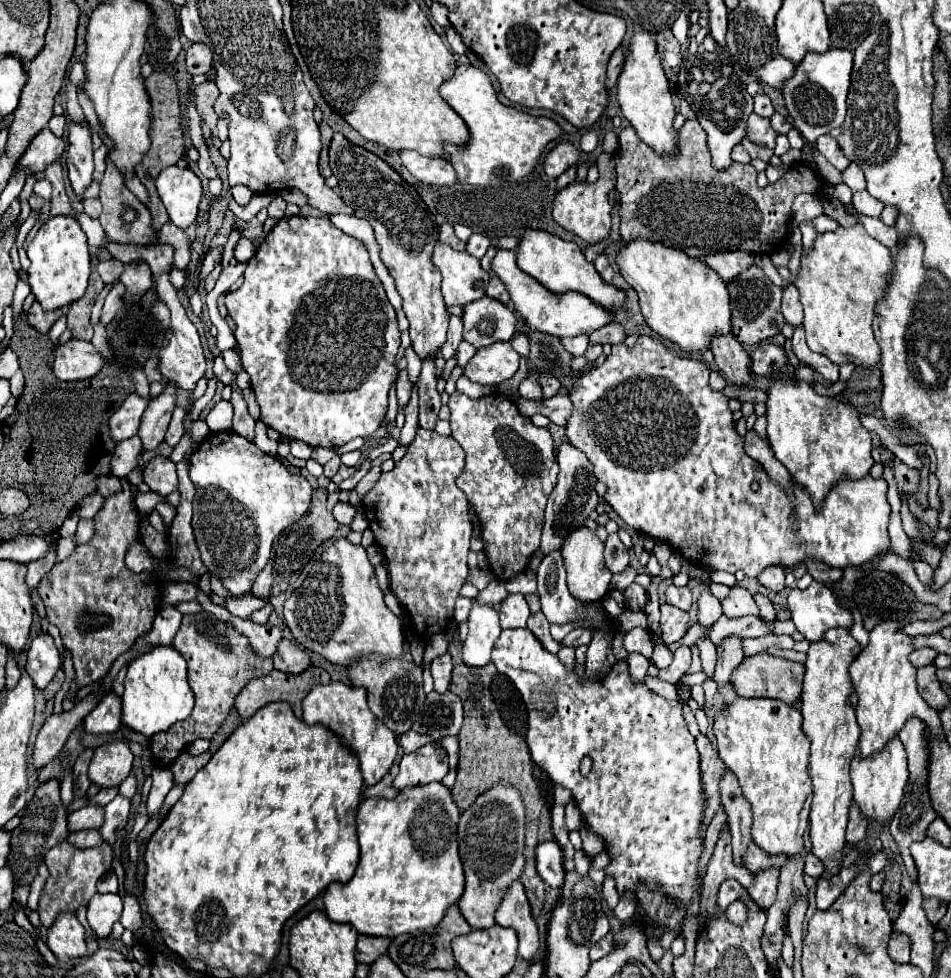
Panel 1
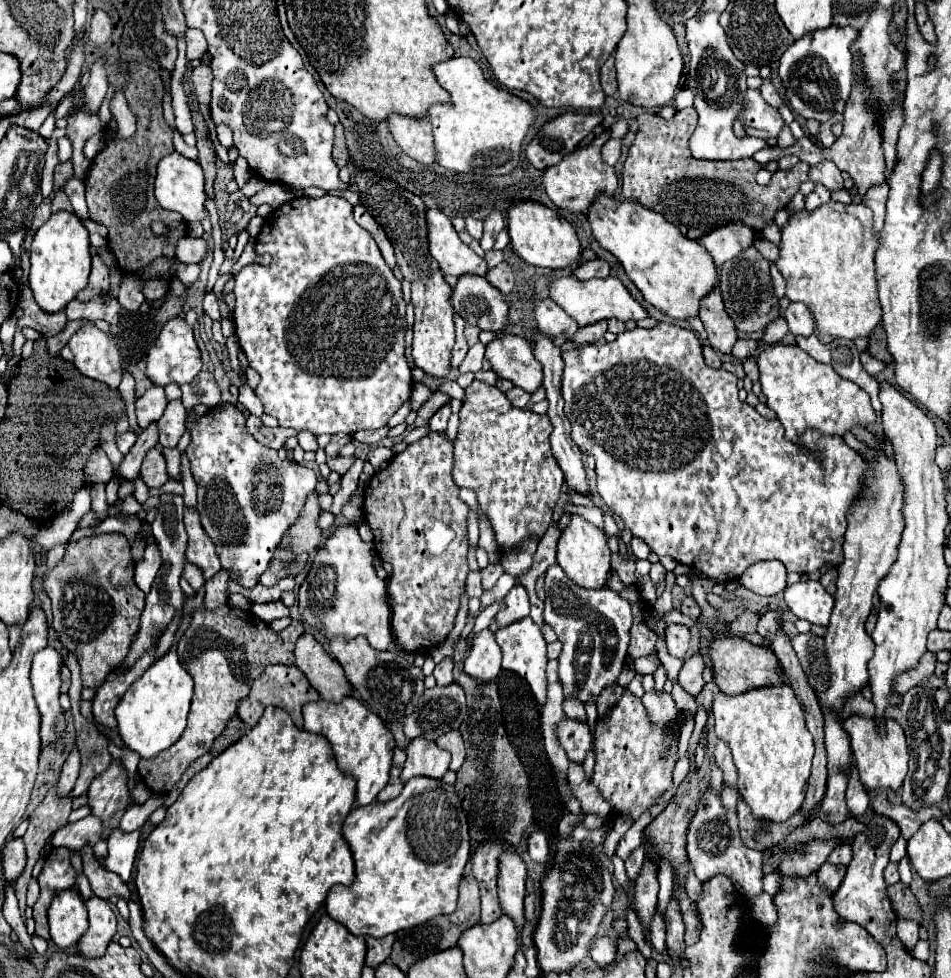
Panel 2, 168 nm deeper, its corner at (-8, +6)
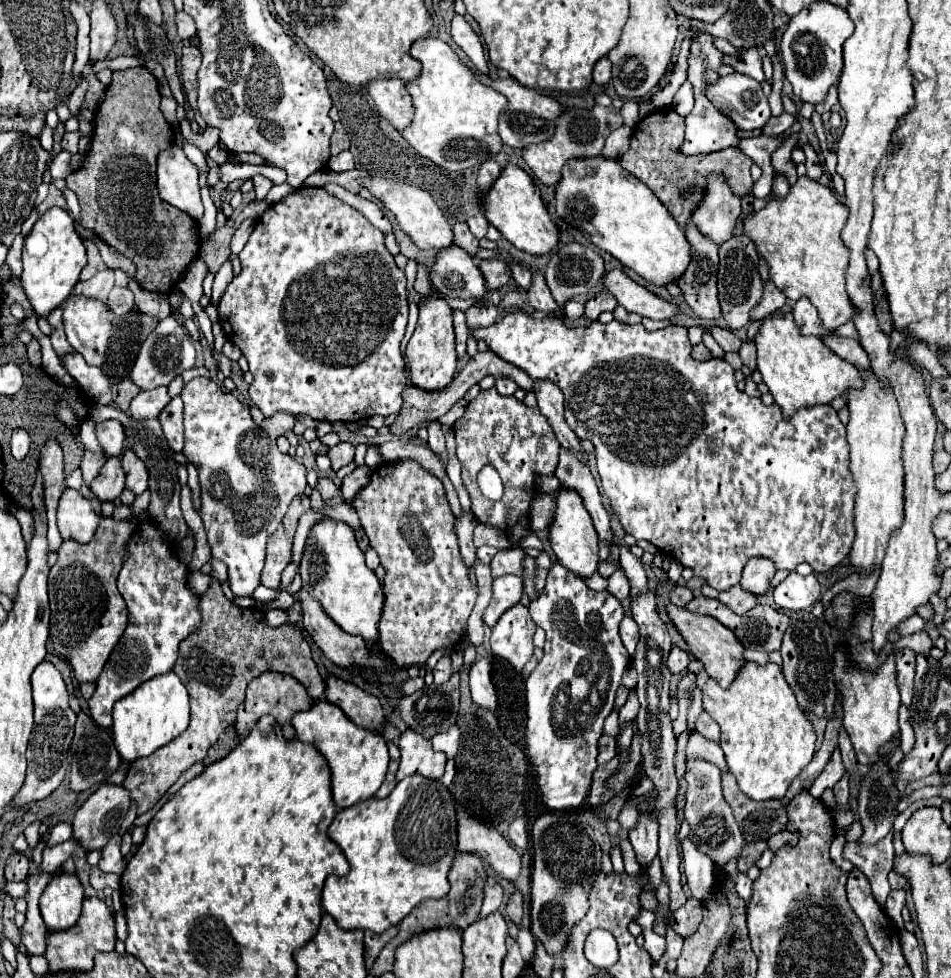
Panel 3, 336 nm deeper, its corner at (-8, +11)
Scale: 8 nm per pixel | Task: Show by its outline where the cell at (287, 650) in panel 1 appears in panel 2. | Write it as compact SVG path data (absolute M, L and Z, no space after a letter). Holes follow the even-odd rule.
M303 634L295 644L297 668L305 674L315 690L319 690L321 700L341 702L353 694L343 668L325 652L325 648L311 636Z

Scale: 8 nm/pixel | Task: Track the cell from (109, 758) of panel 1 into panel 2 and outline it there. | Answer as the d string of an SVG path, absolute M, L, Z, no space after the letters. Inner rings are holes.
M113 760L113 764L101 774L101 778L95 778L87 792L91 814L97 816L103 822L103 834L101 840L107 840L113 830L119 828L121 816L129 806L129 788L127 788L127 774L119 760Z

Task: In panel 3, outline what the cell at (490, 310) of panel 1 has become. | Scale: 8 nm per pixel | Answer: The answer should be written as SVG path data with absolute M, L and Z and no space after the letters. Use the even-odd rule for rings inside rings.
M457 245L439 251L429 279L433 289L455 299L483 301L483 297L489 293L487 283L483 281L483 275L479 273L473 257Z

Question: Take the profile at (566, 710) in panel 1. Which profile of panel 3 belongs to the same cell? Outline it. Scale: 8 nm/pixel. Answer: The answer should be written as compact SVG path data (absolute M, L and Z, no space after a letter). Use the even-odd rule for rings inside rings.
M521 603L507 609L491 631L491 649L497 657L509 661L517 671L523 671L533 657L533 635L537 625L529 617L529 609Z

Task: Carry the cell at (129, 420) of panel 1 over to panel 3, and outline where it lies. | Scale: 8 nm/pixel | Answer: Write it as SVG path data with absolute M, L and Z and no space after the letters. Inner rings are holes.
M157 387L151 391L141 391L133 401L131 401L131 415L139 421L157 417L163 407L171 401L167 395L167 387Z

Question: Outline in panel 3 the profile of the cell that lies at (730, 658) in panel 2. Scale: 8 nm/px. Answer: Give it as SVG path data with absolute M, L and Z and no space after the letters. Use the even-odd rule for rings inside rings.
M669 605L667 607L667 613L671 617L671 621L675 623L675 627L679 629L679 633L685 637L691 653L695 655L695 659L703 661L705 663L705 669L709 673L711 679L715 679L721 687L729 687L731 681L737 677L739 669L745 665L745 645L731 633L731 629L727 629L723 623L715 621L713 617L707 617L707 615L699 615L699 613L691 613L683 607L675 607L675 605Z

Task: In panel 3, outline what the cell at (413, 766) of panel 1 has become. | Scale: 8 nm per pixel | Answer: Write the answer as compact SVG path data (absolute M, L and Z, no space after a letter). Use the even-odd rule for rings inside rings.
M407 729L401 735L399 749L401 749L401 763L399 763L399 771L397 771L397 781L401 781L403 777L407 777L411 773L419 773L429 779L441 779L441 775L445 771L447 755L433 751L431 741L427 741L419 733Z

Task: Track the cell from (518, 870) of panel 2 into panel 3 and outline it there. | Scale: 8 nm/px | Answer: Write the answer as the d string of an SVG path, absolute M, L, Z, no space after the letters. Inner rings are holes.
M457 813L457 827L457 849L461 853L477 851L477 855L493 869L499 879L505 879L509 883L517 881L521 873L521 855L499 831L467 817L465 813Z

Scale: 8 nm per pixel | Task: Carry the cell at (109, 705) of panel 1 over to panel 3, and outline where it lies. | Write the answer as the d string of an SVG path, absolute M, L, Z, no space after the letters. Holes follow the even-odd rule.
M151 521L141 523L129 541L129 555L119 573L117 587L129 609L129 625L105 663L97 679L97 689L89 699L89 713L101 727L111 727L111 709L115 701L147 679L173 669L179 643L189 633L197 631L201 621L199 597L187 589L187 567L165 541L165 533Z

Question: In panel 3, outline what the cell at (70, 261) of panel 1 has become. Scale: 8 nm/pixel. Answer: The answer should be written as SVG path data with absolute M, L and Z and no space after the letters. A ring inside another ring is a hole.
M51 207L37 219L31 233L25 237L23 245L21 281L35 313L45 317L53 309L61 307L63 301L67 301L67 297L71 295L75 283L79 281L79 273L85 265L87 265L85 245L75 229L73 217L61 207Z

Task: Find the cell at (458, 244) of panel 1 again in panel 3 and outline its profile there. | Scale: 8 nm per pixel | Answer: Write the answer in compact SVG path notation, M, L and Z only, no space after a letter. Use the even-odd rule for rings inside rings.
M461 221L461 223L455 223L453 227L453 235L455 235L455 241L459 247L463 247L469 255L475 255L477 249L479 249L479 239L469 231L467 223Z

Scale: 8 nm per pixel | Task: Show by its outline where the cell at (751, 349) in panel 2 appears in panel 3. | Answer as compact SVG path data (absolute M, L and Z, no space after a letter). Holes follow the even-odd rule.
M713 325L713 327L711 327L711 335L713 335L713 339L721 345L723 351L733 351L733 353L737 353L737 351L741 349L741 339L739 339L733 331L729 331L729 329L721 329L721 327Z

